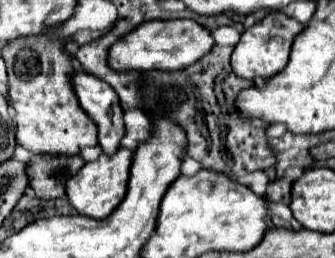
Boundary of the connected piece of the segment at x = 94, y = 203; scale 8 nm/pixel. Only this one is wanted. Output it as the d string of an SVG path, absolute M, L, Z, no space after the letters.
M118 148L112 156L110 154L100 154L94 162L84 164L78 170L78 174L74 174L68 180L66 194L70 198L70 204L78 210L78 214L102 220L102 218L110 216L116 210L116 206L126 196L126 184L128 184L128 176L130 176L132 154L134 152L128 150L128 148Z

